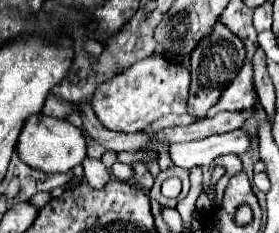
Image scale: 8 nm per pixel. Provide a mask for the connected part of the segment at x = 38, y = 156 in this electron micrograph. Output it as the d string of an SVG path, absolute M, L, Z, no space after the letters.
M35 114L29 116L29 120L23 124L23 130L17 140L17 152L27 166L47 174L55 174L55 172L69 172L77 164L81 164L83 158L87 156L87 146L83 132L73 124L69 124L67 120Z

